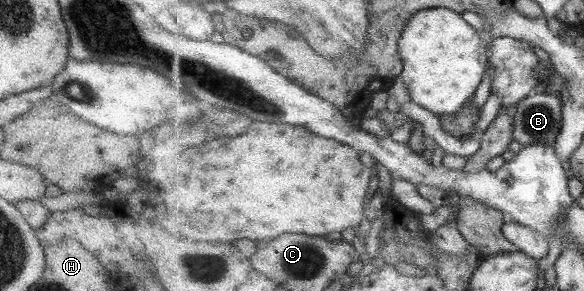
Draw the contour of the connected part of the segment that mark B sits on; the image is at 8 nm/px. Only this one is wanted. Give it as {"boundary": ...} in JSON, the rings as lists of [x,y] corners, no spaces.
{"boundary":[[[532,93],[514,109],[514,138],[522,146],[536,142],[555,145],[563,127],[563,101],[559,94]]]}

